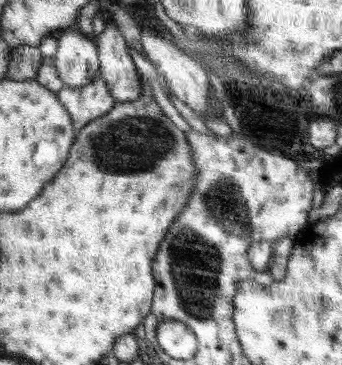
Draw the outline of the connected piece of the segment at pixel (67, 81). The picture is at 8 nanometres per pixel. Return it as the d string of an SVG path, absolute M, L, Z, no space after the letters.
M76 26L65 29L57 41L52 63L64 87L79 89L89 85L100 74L95 41L83 35Z

